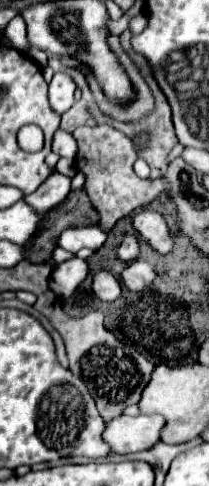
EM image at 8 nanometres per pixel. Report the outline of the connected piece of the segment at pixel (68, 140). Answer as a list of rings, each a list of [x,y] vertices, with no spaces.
[[[56,131],[54,135],[54,141],[52,141],[52,151],[58,155],[58,157],[66,157],[66,159],[74,159],[76,157],[76,141],[70,133],[66,131]]]

